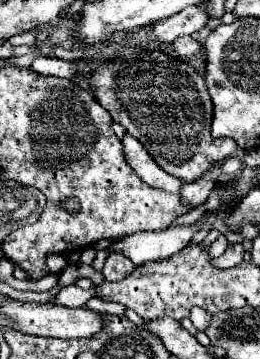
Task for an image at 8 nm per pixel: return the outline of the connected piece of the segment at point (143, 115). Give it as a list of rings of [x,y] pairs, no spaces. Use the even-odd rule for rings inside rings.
[[[119,49],[117,61],[103,63],[95,69],[95,73],[87,79],[91,83],[91,89],[95,93],[95,99],[109,111],[115,123],[123,125],[127,133],[137,137],[141,145],[147,149],[147,153],[155,159],[155,163],[167,171],[169,175],[193,183],[201,175],[205,175],[213,163],[219,163],[227,157],[233,157],[237,151],[237,143],[231,139],[213,139],[211,137],[211,117],[213,117],[213,105],[209,99],[209,93],[205,91],[203,77],[185,61],[173,59],[171,55],[157,51],[157,49]]]

